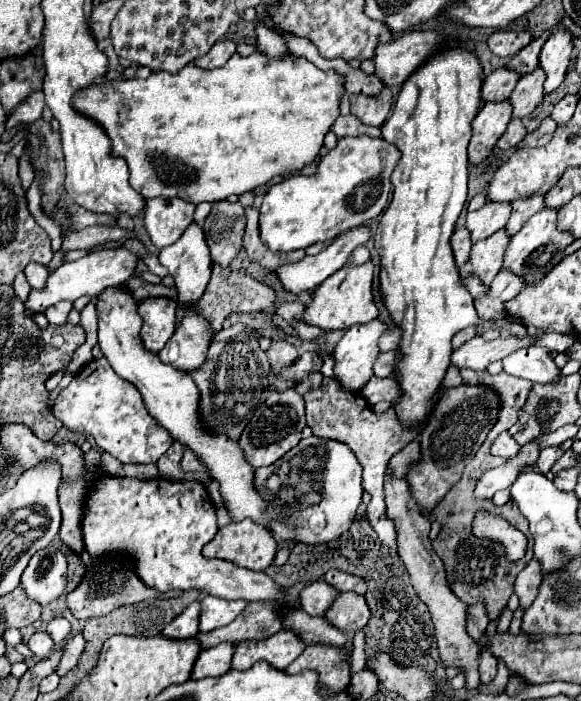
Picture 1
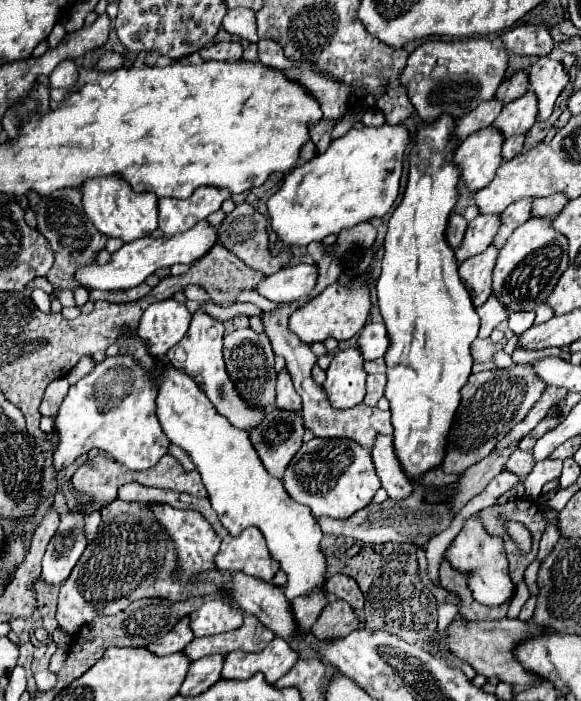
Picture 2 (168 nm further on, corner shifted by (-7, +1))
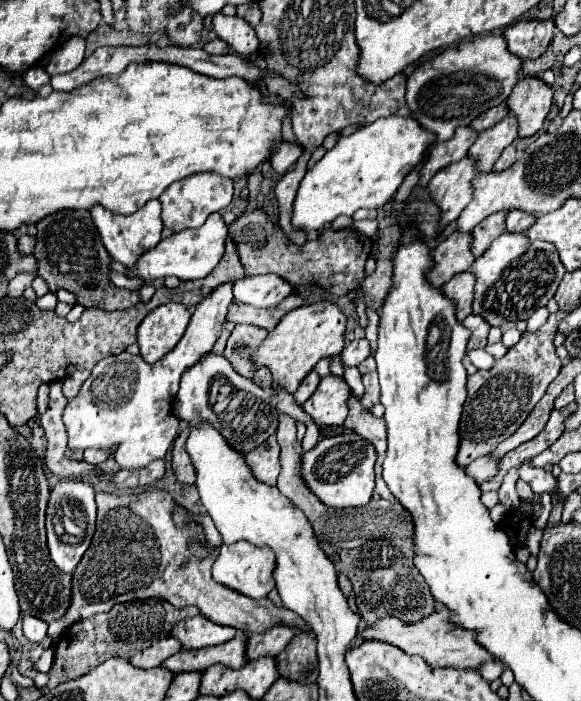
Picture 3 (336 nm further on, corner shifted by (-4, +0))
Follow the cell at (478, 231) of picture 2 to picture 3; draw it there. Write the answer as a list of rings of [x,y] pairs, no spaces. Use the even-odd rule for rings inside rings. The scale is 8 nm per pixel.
[[[469,232],[445,234],[431,252],[431,258],[433,258],[433,268],[429,270],[427,280],[435,288],[447,284],[455,274],[467,272],[475,260],[471,254]]]

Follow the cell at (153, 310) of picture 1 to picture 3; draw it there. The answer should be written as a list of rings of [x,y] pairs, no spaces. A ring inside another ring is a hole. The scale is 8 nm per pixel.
[[[169,302],[149,312],[137,330],[141,358],[147,364],[159,362],[167,352],[177,346],[177,342],[185,334],[189,318],[191,312],[177,302]]]

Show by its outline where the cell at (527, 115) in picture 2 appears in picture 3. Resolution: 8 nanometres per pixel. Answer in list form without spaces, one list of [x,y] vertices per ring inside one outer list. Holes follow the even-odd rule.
[[[505,116],[499,124],[481,132],[475,144],[469,148],[469,156],[475,160],[477,172],[489,172],[503,148],[509,146],[517,138],[517,120],[513,116]]]

